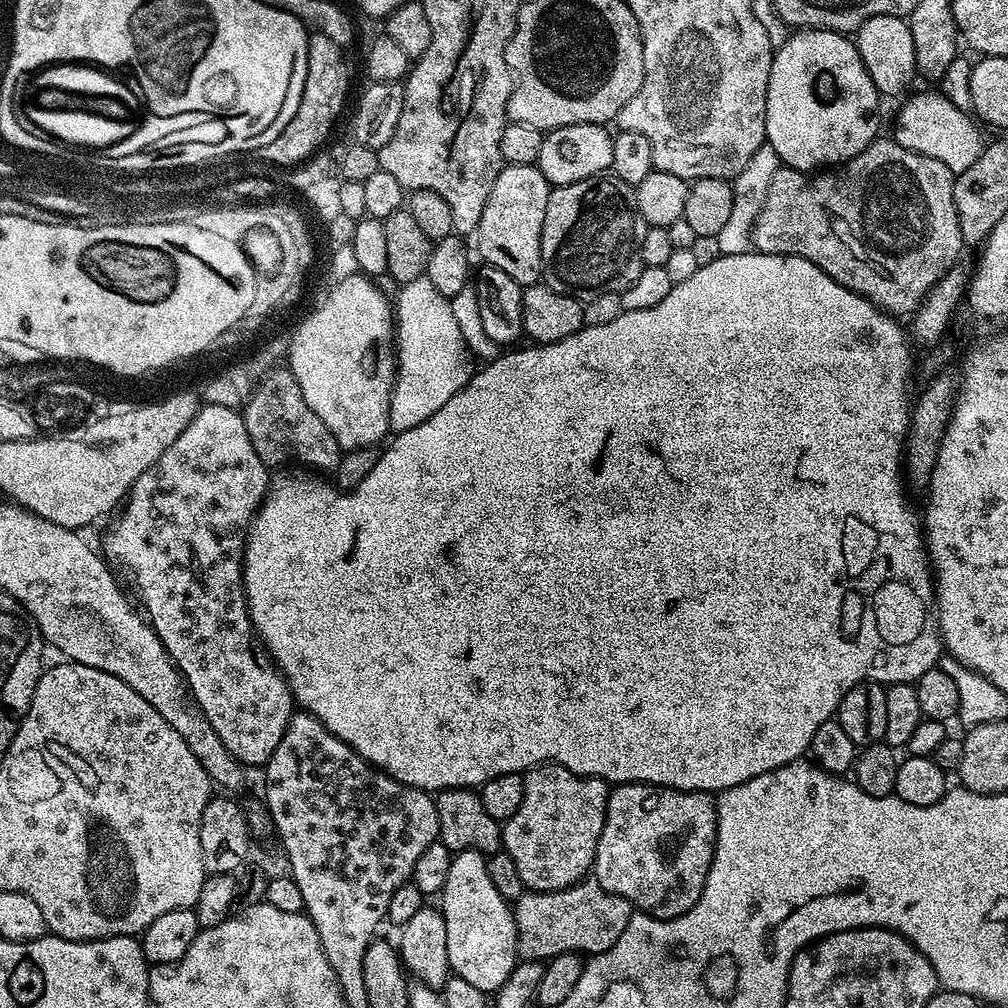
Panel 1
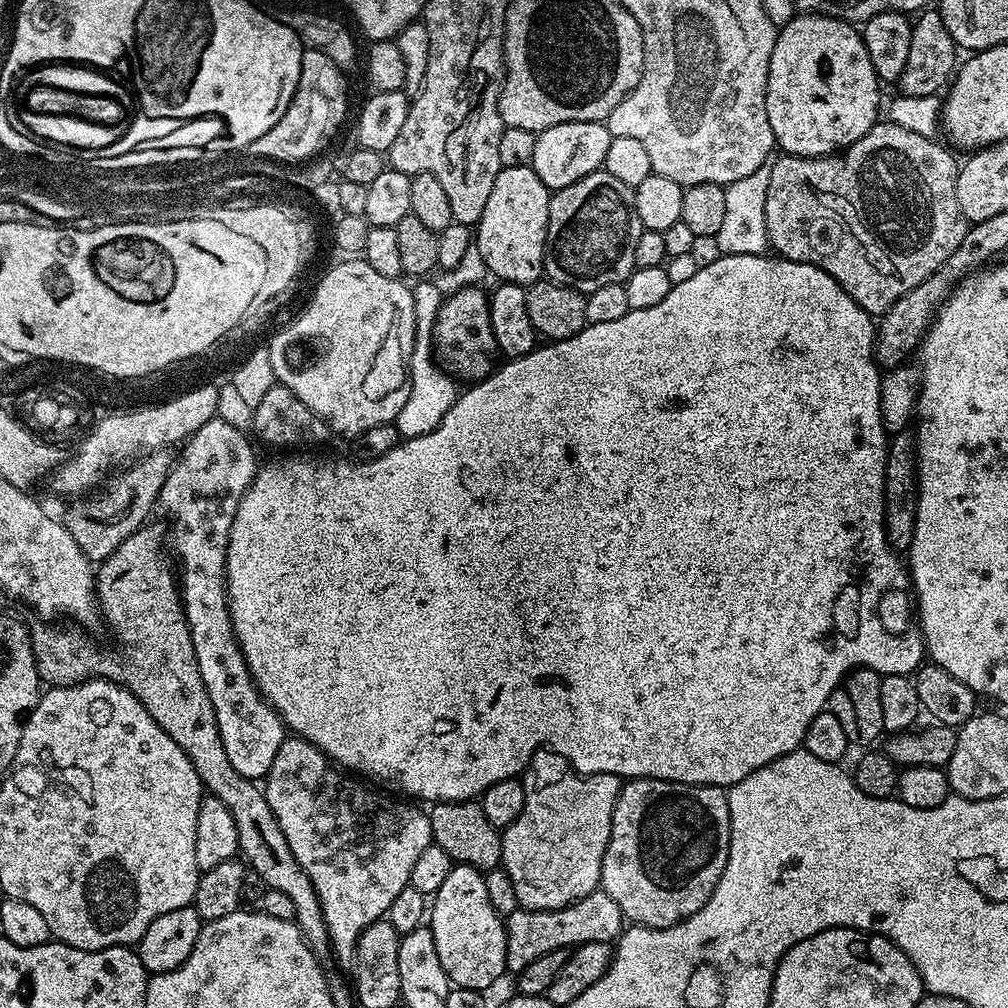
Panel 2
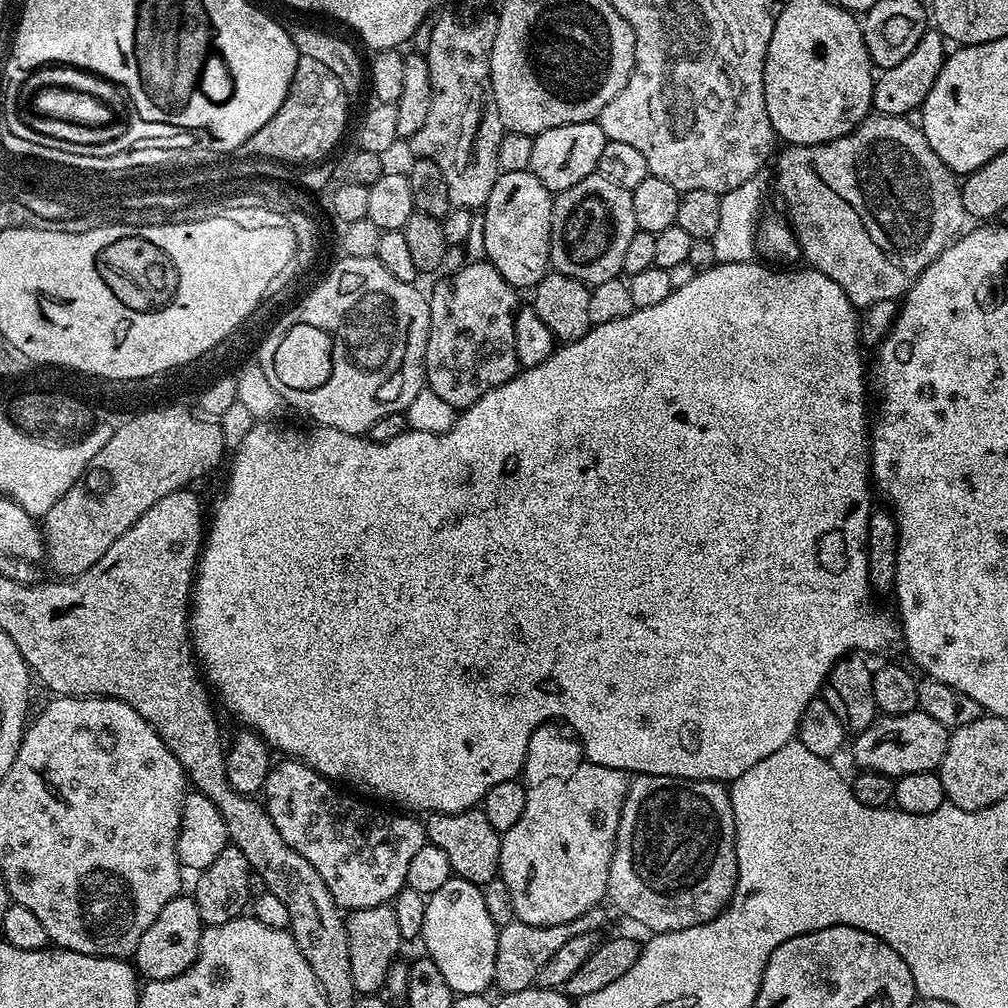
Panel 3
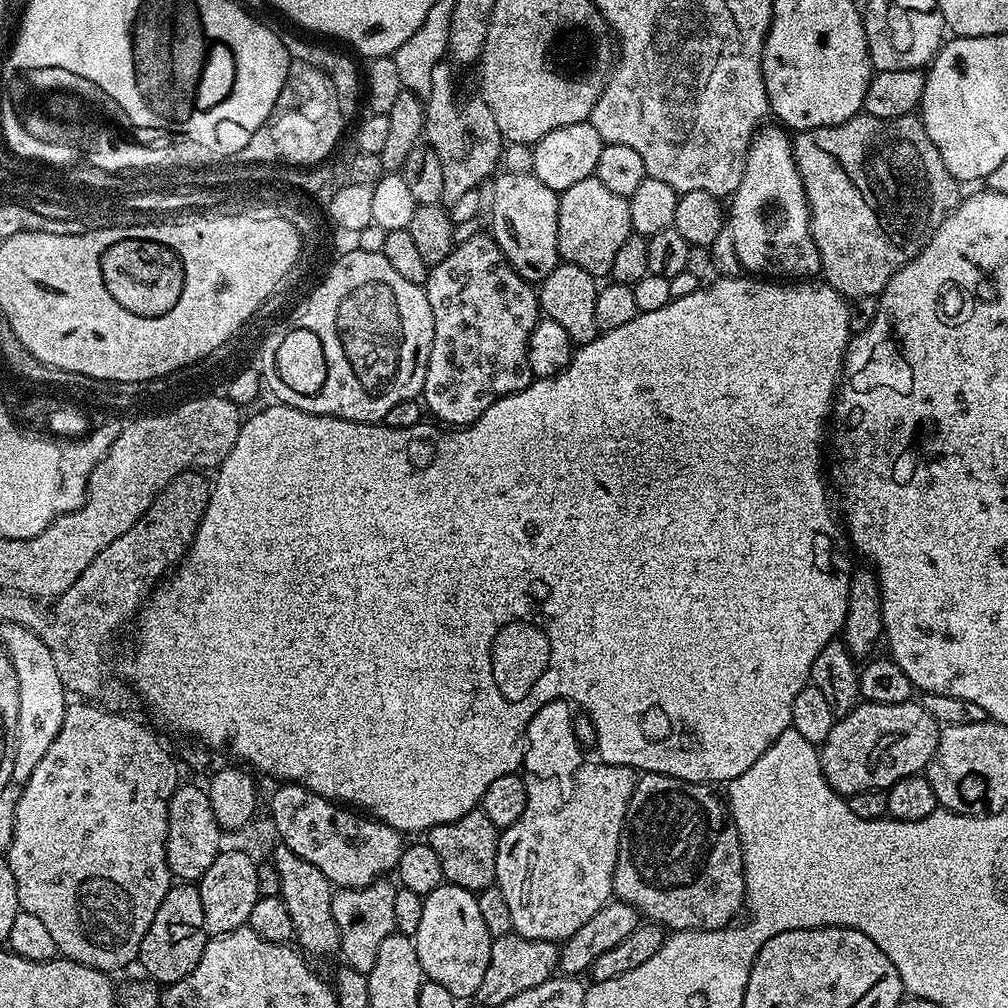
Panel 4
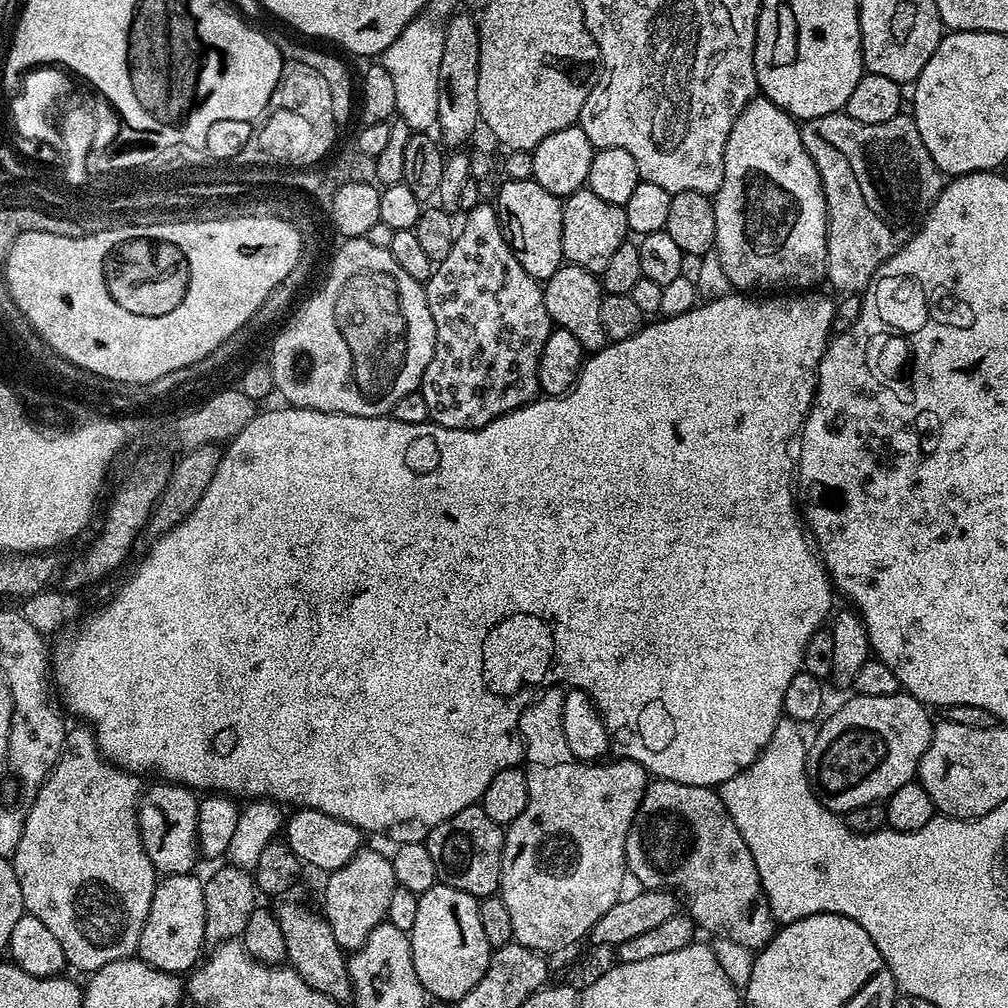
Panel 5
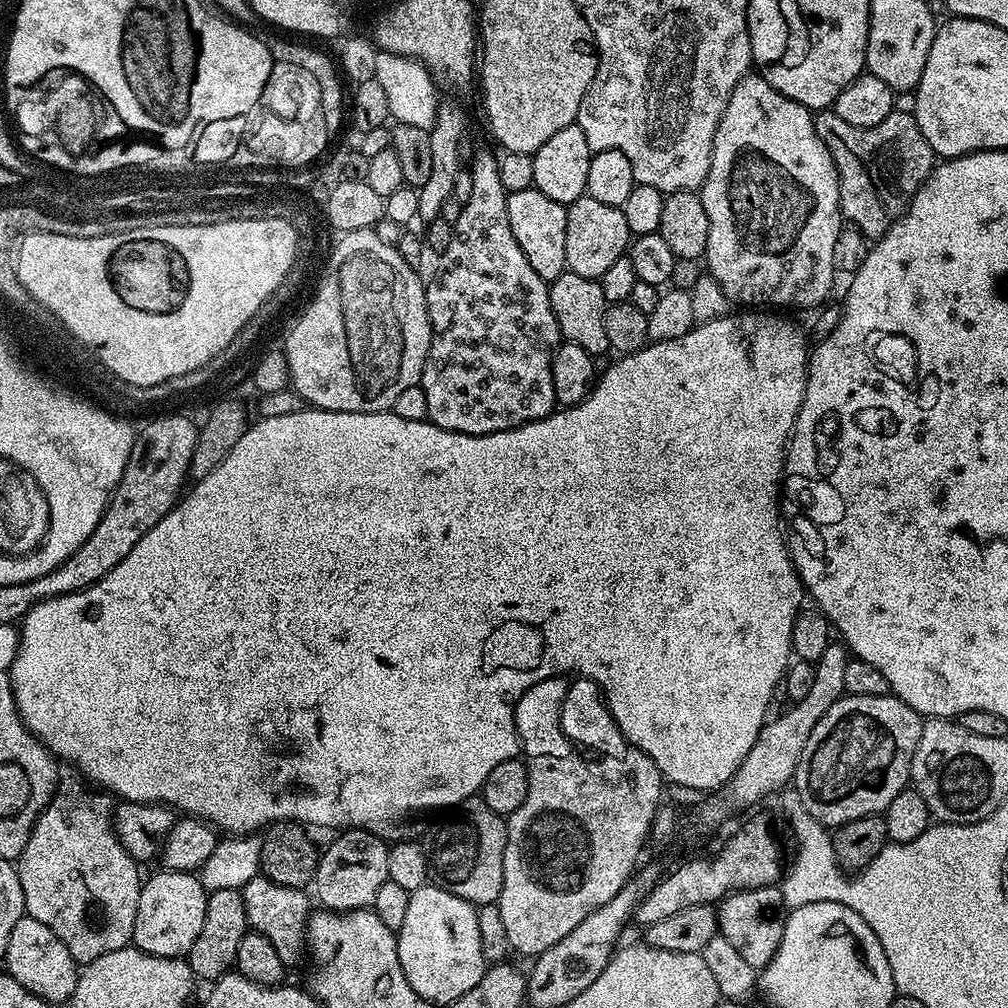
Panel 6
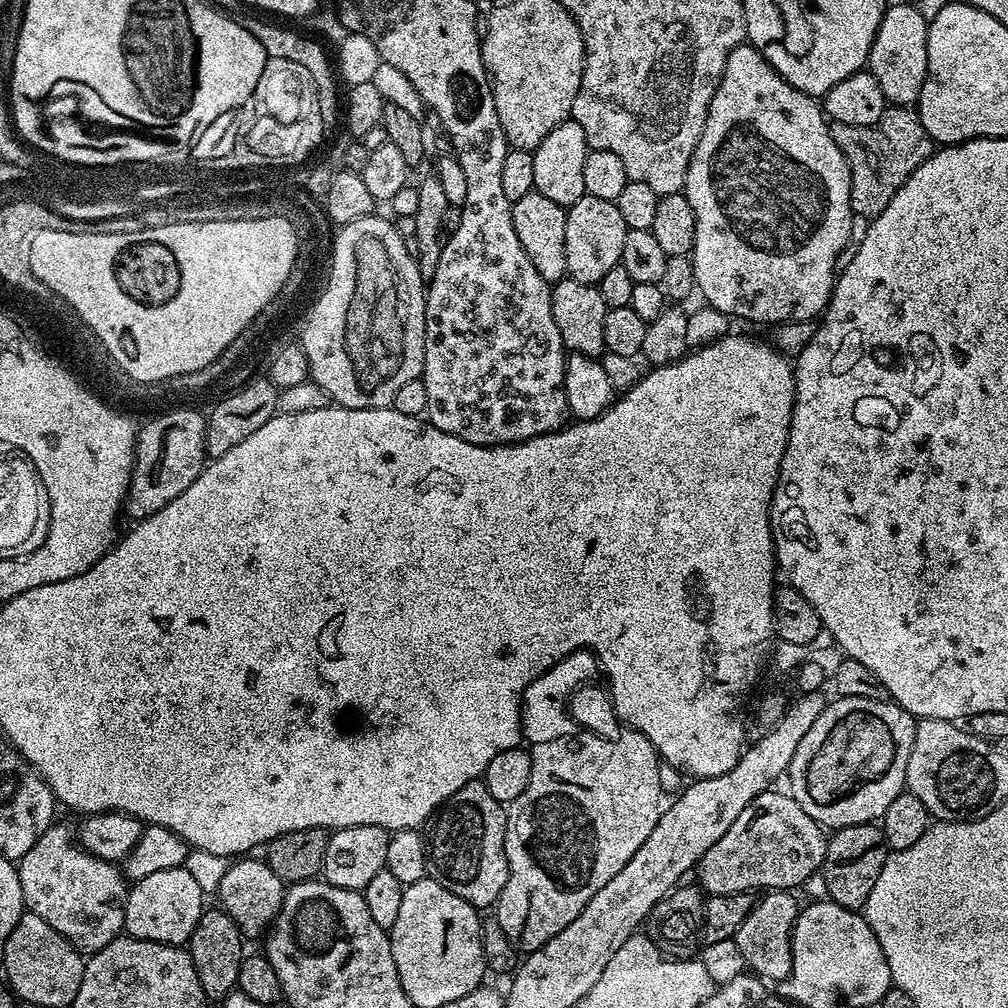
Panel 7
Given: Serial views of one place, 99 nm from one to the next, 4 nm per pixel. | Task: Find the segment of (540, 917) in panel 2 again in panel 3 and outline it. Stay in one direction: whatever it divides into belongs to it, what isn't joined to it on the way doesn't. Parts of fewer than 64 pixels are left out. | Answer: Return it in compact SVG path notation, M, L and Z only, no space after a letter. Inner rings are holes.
M599 907L591 908L574 922L559 924L558 926L530 926L526 922L515 919L510 921L505 928L496 933L496 957L494 958L494 984L501 993L526 990L533 987L542 974L542 966L550 962L550 957L558 951L565 942L570 942L583 932L592 932L604 924L604 916Z

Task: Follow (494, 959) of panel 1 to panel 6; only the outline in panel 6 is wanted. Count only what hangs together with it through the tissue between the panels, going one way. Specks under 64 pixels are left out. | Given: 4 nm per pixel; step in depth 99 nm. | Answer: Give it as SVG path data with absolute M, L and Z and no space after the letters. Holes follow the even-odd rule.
M432 882L411 893L406 919L396 933L398 962L402 962L406 982L410 982L421 1001L447 1006L462 998L466 990L474 990L486 971L476 908Z

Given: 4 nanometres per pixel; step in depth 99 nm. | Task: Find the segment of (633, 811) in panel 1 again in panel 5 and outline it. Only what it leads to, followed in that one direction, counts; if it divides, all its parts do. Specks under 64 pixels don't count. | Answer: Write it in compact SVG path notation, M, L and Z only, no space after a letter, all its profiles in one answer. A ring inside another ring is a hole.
M659 778L653 779L649 783L644 797L640 803L640 808L636 811L634 822L630 826L630 830L626 834L626 846L624 847L624 863L626 872L629 877L632 876L637 880L639 887L644 890L677 890L681 888L684 891L684 900L688 903L686 908L687 915L691 916L692 923L697 929L713 932L716 936L721 936L724 940L729 940L732 944L737 944L740 948L752 948L751 950L759 950L772 941L772 937L778 931L778 925L772 918L772 911L768 905L767 898L764 897L764 887L758 878L758 870L754 866L754 858L752 852L746 846L746 842L742 838L742 834L738 830L738 826L730 818L730 814L726 810L726 806L720 800L719 791L716 788L703 788L702 786L686 786L682 782L670 782Z

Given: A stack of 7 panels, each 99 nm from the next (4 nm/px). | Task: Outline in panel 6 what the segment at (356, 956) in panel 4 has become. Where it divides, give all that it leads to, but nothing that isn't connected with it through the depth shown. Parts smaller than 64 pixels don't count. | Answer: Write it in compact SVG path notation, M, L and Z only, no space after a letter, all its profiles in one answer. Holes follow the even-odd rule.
M350 828L339 833L340 836L328 849L319 853L314 889L325 909L334 912L357 912L360 908L371 909L382 882L388 880L386 858L389 845L380 836L370 834L361 828Z

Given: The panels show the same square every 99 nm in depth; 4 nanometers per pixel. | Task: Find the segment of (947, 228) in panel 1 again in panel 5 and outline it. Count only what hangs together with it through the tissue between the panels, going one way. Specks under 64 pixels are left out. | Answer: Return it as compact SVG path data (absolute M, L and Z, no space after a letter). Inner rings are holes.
M847 111L835 112L834 114L822 114L822 118L810 118L800 124L800 137L802 144L806 146L806 154L814 158L814 166L818 166L818 174L822 182L822 190L826 198L826 210L828 211L828 241L826 242L826 262L828 271L826 273L827 283L832 283L840 291L840 294L860 294L868 287L872 276L897 252L906 242L912 240L917 228L924 222L924 217L932 208L932 204L940 196L940 191L944 188L946 180L940 171L940 167L930 158L930 150L926 150L926 142L922 142L922 134L918 134L918 126L911 115L901 114L890 118L890 122L878 122L877 124L867 124L866 122L854 122L854 118L848 116Z

